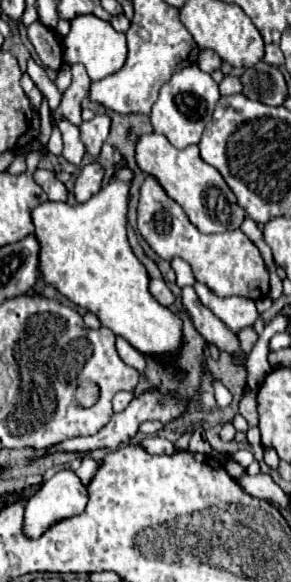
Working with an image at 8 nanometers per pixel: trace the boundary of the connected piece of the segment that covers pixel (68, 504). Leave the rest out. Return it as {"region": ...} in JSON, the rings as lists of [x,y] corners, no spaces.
{"region":[[[60,471],[56,473],[52,479],[48,479],[24,505],[24,523],[22,523],[22,531],[26,537],[30,539],[38,539],[42,537],[54,523],[62,521],[62,519],[70,519],[76,517],[84,511],[88,503],[88,493],[86,487],[80,483],[80,479],[76,477],[74,471]]]}

